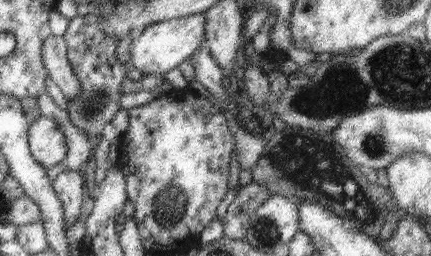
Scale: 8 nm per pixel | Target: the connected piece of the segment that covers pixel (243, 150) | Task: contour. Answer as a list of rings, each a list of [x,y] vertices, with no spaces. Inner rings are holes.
[[[226,114],[226,118],[229,131],[236,141],[234,149],[237,150],[237,162],[239,162],[241,168],[251,170],[261,158],[265,150],[265,144],[263,144],[261,138],[253,136],[253,134],[247,134],[243,128],[240,128],[233,120],[233,116]]]

